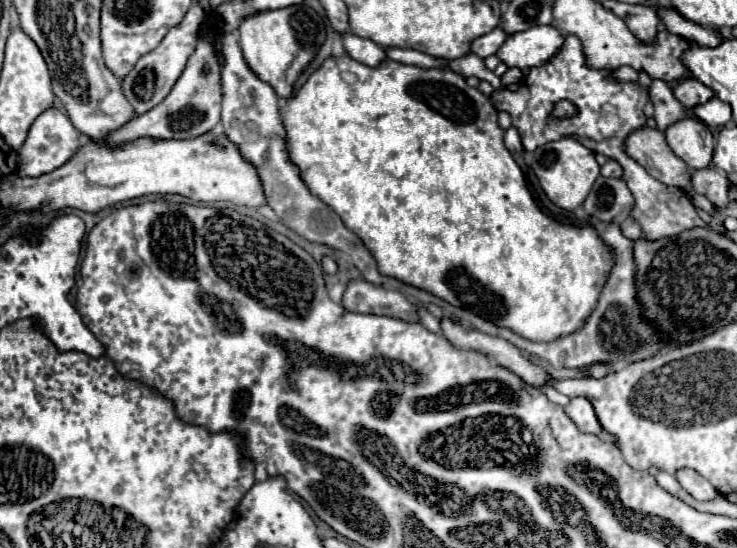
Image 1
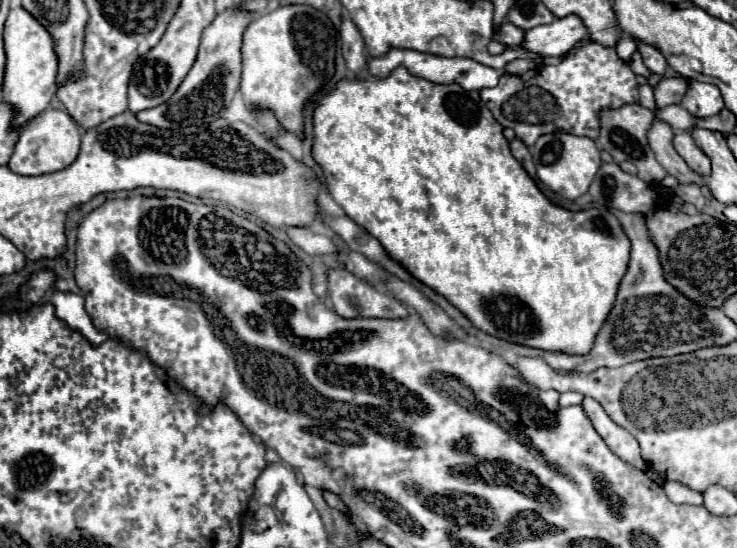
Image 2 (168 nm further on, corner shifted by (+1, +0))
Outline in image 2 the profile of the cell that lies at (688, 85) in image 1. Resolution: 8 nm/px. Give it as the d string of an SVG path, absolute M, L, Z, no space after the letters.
M661 78L659 84L653 88L653 94L655 94L655 110L653 112L657 114L665 106L679 104L685 94L685 88L687 88L687 80L683 80L683 78Z

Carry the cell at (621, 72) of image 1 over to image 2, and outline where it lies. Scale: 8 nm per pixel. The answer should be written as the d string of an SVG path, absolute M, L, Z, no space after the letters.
M621 36L621 38L617 40L617 44L615 44L615 50L617 50L617 54L619 54L621 60L629 62L631 54L637 50L637 44L635 44L635 40L633 40L631 36Z

